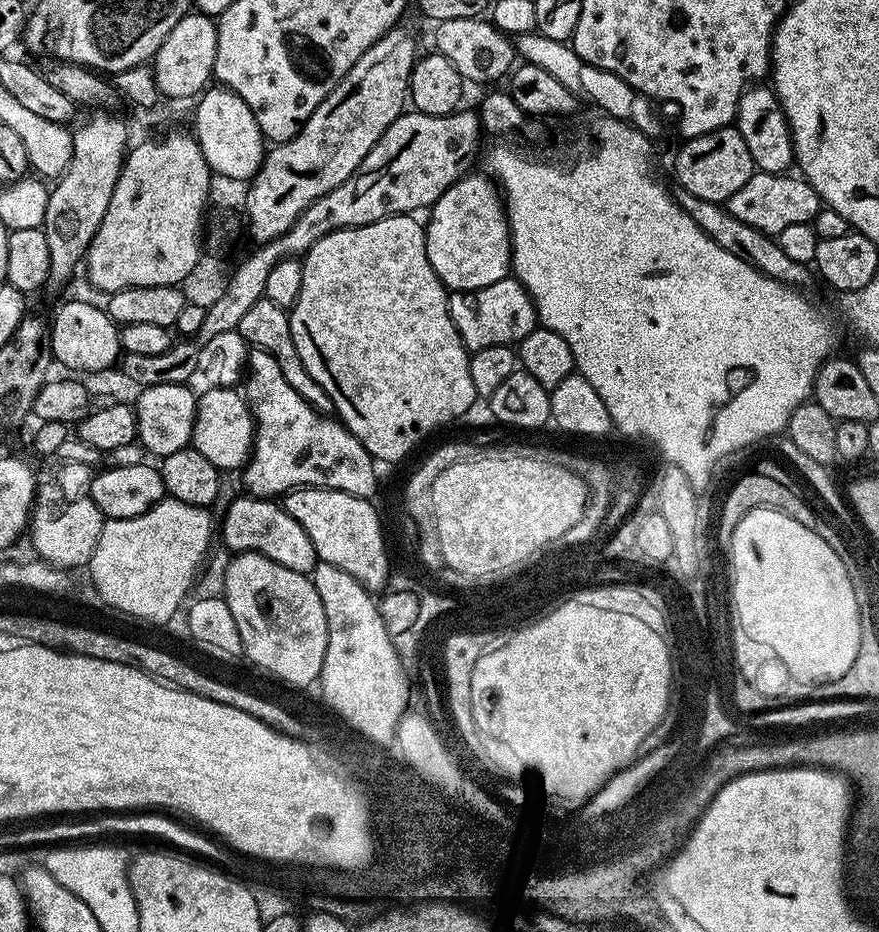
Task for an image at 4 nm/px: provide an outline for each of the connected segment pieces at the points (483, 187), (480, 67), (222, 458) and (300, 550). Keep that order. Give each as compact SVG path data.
M465 174L455 180L443 194L436 199L430 209L432 217L426 220L426 254L434 274L452 292L477 292L494 282L505 279L512 266L512 231L508 228L508 213L504 210L501 189L497 181L487 175Z
M454 18L450 22L439 22L436 28L435 51L450 58L454 70L462 74L466 82L488 84L500 80L513 71L517 63L515 43L504 32L498 31L488 18Z
M205 387L196 401L196 418L192 431L191 447L198 450L209 462L228 474L243 469L252 453L255 421L252 409L245 397L235 387Z
M240 494L223 509L224 521L219 521L218 536L224 539L229 553L256 552L260 556L278 562L278 566L286 566L286 570L311 574L317 566L314 542L310 542L310 534L306 534L298 521L290 518L283 503L272 498Z

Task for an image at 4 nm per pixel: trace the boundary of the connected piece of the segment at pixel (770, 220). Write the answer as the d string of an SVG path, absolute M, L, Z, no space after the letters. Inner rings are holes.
M753 172L746 186L742 186L742 190L738 190L726 202L728 212L738 218L738 222L746 222L746 226L754 226L773 238L786 230L786 226L812 224L822 207L820 195L807 180L793 176L779 172Z

